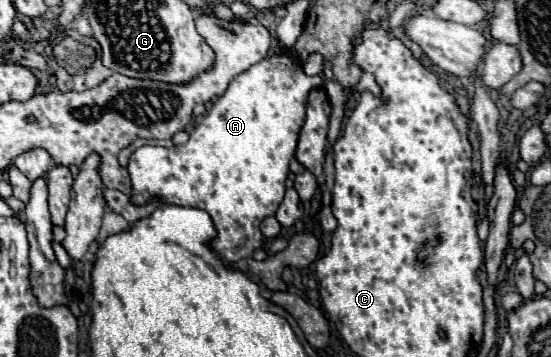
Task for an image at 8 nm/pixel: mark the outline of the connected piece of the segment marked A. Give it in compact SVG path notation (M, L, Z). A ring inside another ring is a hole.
M277 49L271 55L271 59L263 59L261 63L249 67L245 73L237 75L229 83L225 95L209 109L209 113L189 135L189 141L185 145L171 149L143 145L135 149L129 157L127 169L133 183L131 201L137 205L145 205L149 199L161 197L161 201L165 203L207 211L219 233L213 241L213 247L229 263L251 257L253 251L263 245L259 225L267 215L273 215L277 211L277 205L281 205L283 201L289 161L295 157L297 133L305 121L307 95L311 89L323 85L321 77L307 77L301 65L295 63L289 53Z

